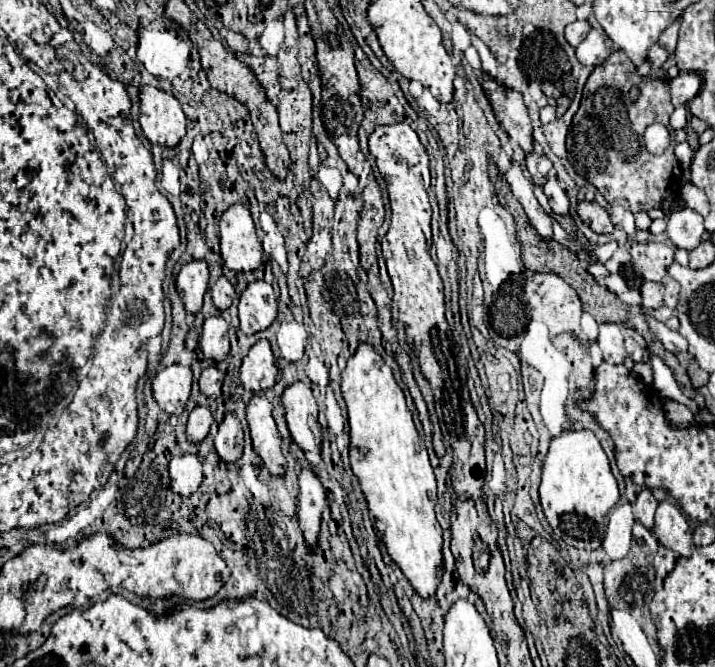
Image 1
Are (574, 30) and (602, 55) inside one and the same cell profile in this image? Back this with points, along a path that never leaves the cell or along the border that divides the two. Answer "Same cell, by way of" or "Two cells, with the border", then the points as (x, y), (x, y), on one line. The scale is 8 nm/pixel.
Two cells, with the border (575, 48), (578, 47), (578, 45), (580, 45), (582, 41), (584, 41), (584, 39), (588, 36), (590, 29), (593, 26)

